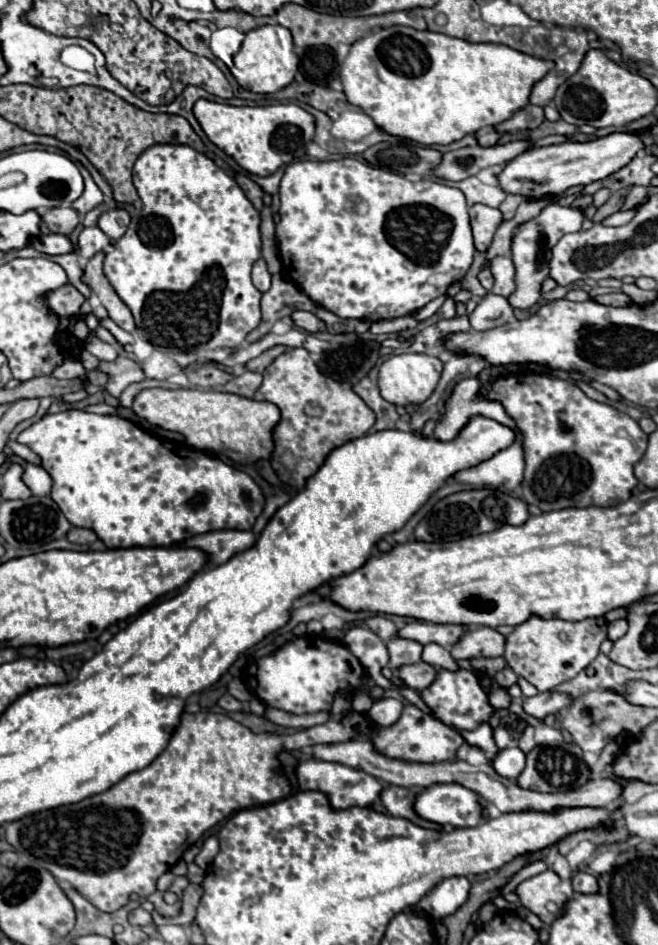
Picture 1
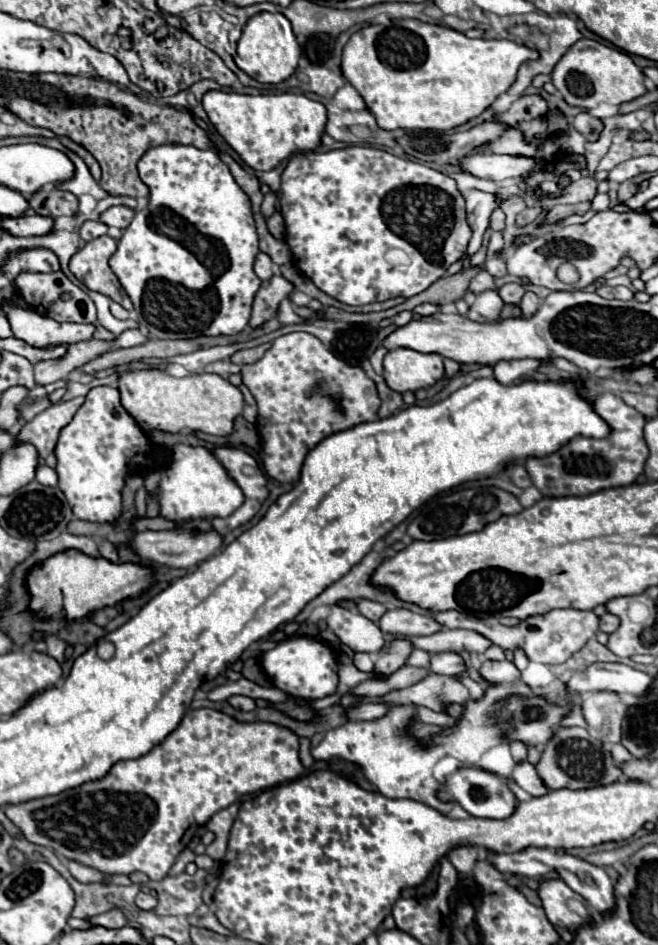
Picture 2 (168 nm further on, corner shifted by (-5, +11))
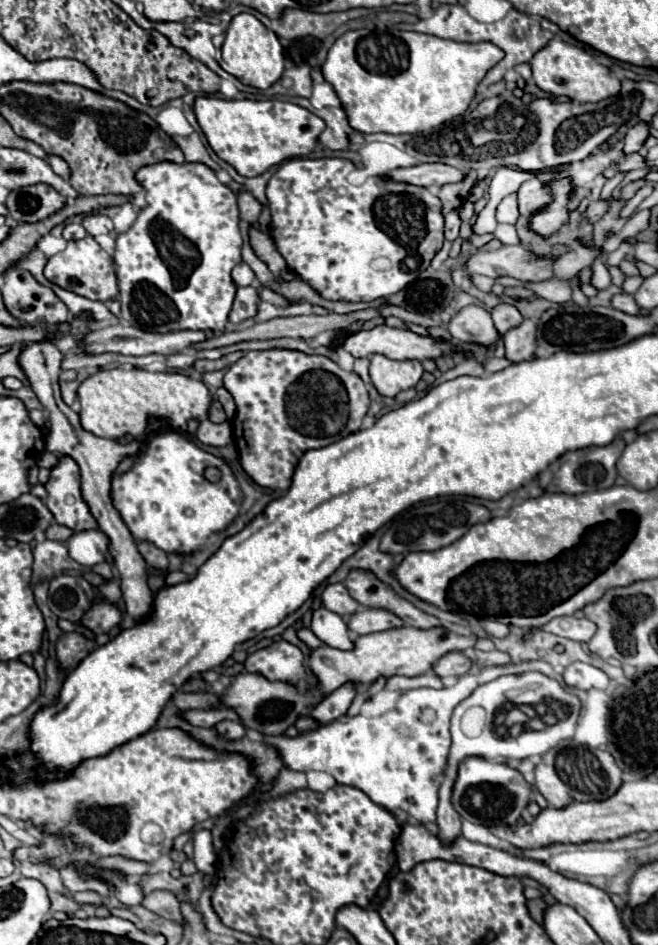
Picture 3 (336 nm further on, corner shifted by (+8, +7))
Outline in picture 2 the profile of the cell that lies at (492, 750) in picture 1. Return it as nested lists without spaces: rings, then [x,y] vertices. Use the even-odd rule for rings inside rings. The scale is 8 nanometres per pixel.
[[[332,605],[332,611],[326,617],[326,623],[338,635],[338,639],[356,653],[360,651],[360,653],[376,655],[382,651],[382,645],[386,643],[384,633],[378,629],[378,625],[366,619],[358,611]]]

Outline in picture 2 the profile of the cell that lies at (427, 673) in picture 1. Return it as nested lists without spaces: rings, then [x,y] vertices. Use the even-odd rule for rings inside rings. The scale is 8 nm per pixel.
[[[434,653],[430,657],[430,671],[438,675],[456,675],[464,673],[464,661],[458,653]]]

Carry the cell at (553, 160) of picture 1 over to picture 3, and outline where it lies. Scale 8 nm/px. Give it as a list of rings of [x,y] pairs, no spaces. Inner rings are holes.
[[[421,163],[413,167],[399,167],[389,171],[385,177],[409,185],[421,185],[421,187],[431,187],[431,185],[445,185],[445,183],[457,183],[465,177],[463,169],[455,169],[445,163]]]

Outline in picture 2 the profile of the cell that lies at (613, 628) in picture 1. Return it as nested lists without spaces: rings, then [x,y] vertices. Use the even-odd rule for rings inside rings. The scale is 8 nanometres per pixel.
[[[606,613],[600,617],[600,631],[604,631],[604,633],[614,633],[614,629],[618,629],[618,625],[620,625],[620,621],[612,613]]]

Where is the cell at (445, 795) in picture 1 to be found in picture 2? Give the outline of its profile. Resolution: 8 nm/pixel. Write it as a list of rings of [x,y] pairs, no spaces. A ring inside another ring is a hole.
[[[460,767],[454,775],[450,775],[446,783],[440,787],[438,799],[446,803],[450,801],[460,803],[472,817],[488,817],[488,819],[506,819],[514,813],[516,807],[514,793],[510,791],[510,787],[504,781],[500,781],[496,775],[476,767]]]

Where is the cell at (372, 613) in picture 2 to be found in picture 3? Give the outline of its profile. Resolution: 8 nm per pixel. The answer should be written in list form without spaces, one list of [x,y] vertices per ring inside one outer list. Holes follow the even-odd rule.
[[[329,583],[321,593],[321,601],[325,609],[341,615],[343,619],[347,619],[359,609],[359,603],[347,593],[343,583]]]

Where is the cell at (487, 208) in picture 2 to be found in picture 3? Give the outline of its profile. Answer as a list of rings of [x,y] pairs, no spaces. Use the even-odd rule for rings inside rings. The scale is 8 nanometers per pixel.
[[[457,211],[445,215],[445,237],[449,241],[453,241],[453,239],[459,237],[459,225],[461,225],[461,219],[459,219]]]

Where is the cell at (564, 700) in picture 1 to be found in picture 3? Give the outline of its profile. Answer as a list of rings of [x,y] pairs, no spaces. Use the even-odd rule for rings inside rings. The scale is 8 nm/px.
[[[573,663],[563,671],[563,679],[567,685],[577,689],[605,689],[609,685],[609,677],[587,663]]]

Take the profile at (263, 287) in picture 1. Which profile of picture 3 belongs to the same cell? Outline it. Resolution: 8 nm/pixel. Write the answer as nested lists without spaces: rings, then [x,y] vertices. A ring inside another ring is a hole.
[[[239,263],[239,265],[233,269],[231,277],[233,277],[233,283],[235,283],[237,287],[243,287],[243,285],[249,285],[249,283],[255,279],[255,273],[251,271],[251,267],[249,267],[247,263]]]

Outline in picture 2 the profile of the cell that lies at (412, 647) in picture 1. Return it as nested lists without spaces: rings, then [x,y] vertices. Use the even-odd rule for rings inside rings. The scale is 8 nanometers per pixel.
[[[398,637],[398,641],[394,641],[394,645],[390,645],[390,653],[378,653],[374,657],[374,671],[380,673],[394,673],[398,669],[402,669],[412,653],[414,645],[410,645],[410,641],[406,641],[406,637]]]

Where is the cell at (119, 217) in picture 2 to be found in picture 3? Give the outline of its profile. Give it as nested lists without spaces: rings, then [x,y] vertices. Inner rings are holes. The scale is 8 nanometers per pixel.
[[[87,215],[83,219],[83,227],[89,235],[101,235],[101,233],[111,233],[113,231],[113,223],[107,215]]]

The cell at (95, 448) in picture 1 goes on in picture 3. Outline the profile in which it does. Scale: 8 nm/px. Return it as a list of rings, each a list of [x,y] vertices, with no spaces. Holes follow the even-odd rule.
[[[59,457],[59,463],[57,467],[53,467],[45,489],[45,503],[59,525],[69,527],[71,531],[97,527],[97,521],[93,519],[87,503],[81,497],[81,473],[71,457]]]

